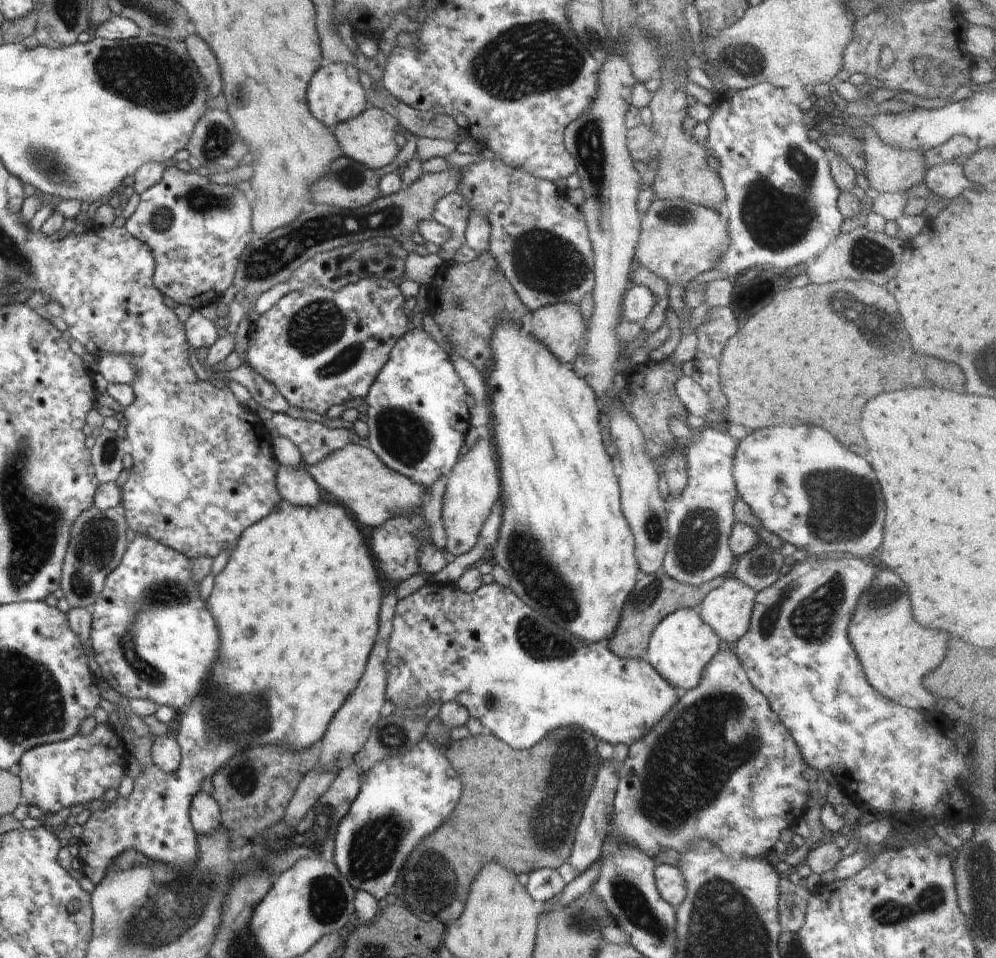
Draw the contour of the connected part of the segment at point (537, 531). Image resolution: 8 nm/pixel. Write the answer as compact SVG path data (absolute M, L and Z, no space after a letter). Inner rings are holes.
M502 319L494 328L491 336L491 349L493 352L492 372L486 382L488 384L490 412L493 418L492 442L499 468L499 481L501 482L502 526L499 528L497 541L492 546L494 558L506 574L512 578L509 587L522 599L525 605L536 608L537 613L543 614L548 622L553 620L564 630L575 634L575 637L584 638L586 642L606 641L615 631L620 615L629 594L632 592L638 577L641 575L635 556L635 538L628 528L625 516L620 510L620 490L618 478L612 470L612 460L606 454L603 428L601 427L601 410L597 404L592 387L580 378L571 368L562 366L561 362L542 344L532 333L522 331L521 322Z

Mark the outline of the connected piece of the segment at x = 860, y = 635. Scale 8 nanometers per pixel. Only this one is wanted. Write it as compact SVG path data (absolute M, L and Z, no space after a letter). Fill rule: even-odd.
M891 568L879 569L875 579L857 600L857 605L849 622L847 635L858 655L864 674L874 690L887 696L895 703L912 710L926 712L935 708L934 696L928 694L928 690L922 686L922 682L926 680L926 673L942 664L943 658L946 656L946 638L948 638L948 634L944 630L922 628L912 618L911 600L907 586L892 572Z

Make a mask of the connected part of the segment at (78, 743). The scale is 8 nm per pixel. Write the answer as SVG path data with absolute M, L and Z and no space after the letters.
M109 722L97 724L90 736L74 735L65 741L44 743L26 752L15 768L21 778L22 801L30 806L38 806L44 812L56 813L62 808L84 804L92 799L102 799L108 788L118 788L122 776L128 768L128 750L121 734Z

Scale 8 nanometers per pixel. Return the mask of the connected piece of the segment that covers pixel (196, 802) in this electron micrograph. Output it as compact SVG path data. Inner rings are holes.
M200 790L192 797L189 817L198 836L208 835L220 828L221 815L219 804L210 793Z

